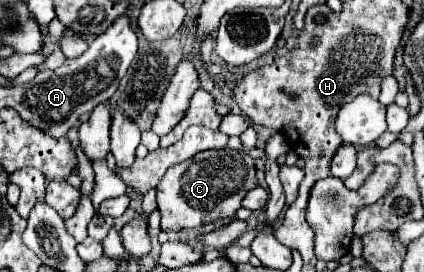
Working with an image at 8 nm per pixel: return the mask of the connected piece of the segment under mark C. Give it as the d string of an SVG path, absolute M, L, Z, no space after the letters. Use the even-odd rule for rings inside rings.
M207 150L195 154L187 162L175 164L167 170L157 186L157 202L161 212L163 232L181 232L211 224L219 218L235 216L245 194L257 186L255 160L245 150Z

